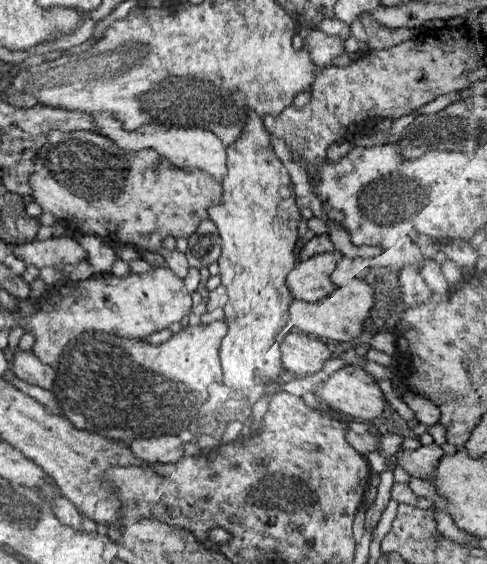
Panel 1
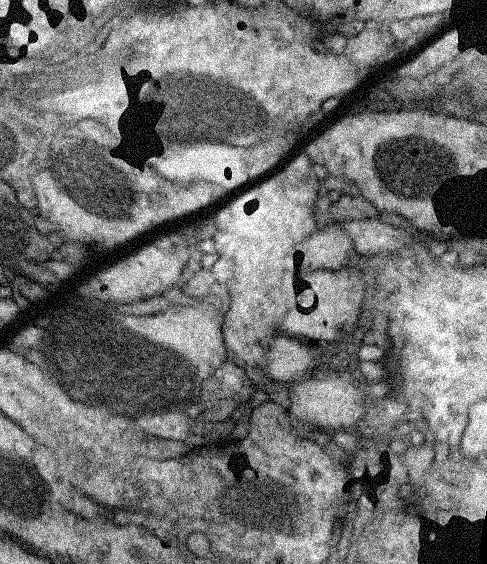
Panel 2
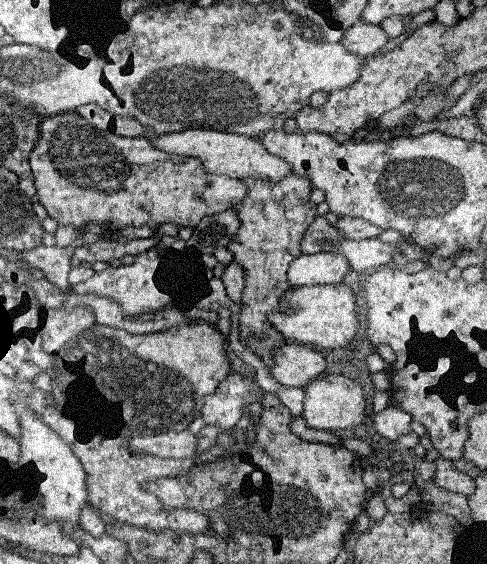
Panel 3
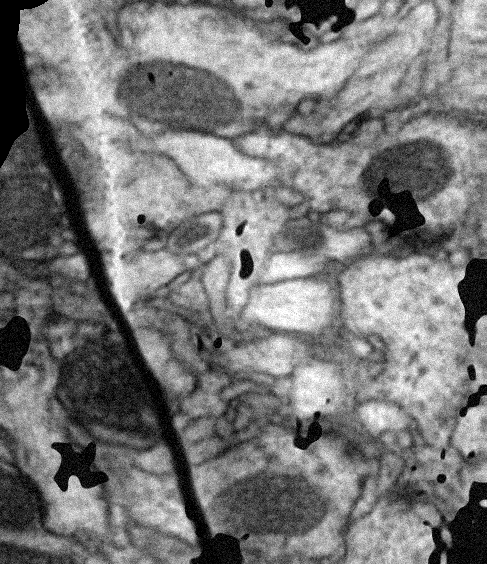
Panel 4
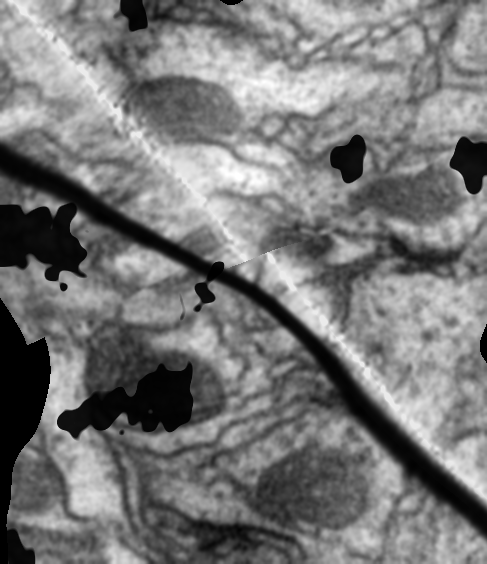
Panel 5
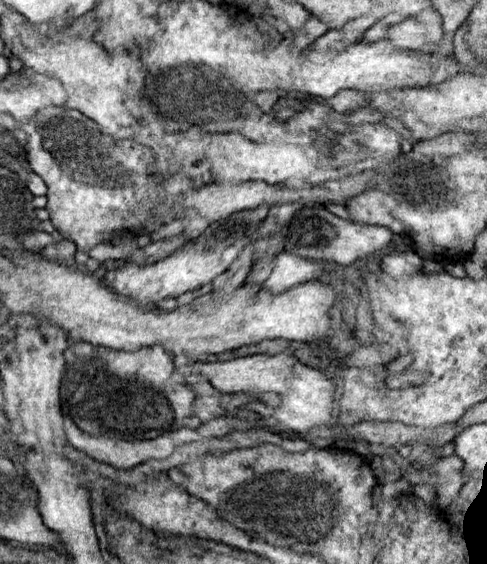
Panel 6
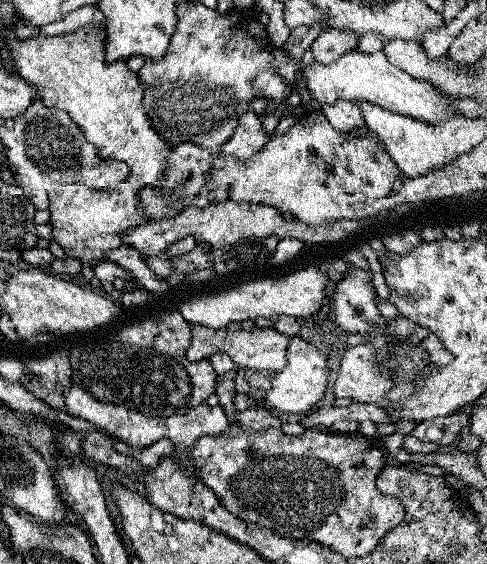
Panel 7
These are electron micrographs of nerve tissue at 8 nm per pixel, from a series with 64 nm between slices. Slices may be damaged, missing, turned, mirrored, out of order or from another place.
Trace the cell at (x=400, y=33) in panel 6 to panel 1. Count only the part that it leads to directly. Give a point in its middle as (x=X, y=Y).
(x=321, y=49)

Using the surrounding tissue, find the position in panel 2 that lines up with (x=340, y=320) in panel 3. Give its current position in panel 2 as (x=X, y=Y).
(x=331, y=308)

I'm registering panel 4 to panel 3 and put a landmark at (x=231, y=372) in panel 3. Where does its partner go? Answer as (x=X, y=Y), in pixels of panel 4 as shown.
(x=212, y=365)

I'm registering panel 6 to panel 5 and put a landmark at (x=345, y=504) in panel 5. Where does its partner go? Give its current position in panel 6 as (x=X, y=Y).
(x=316, y=521)

